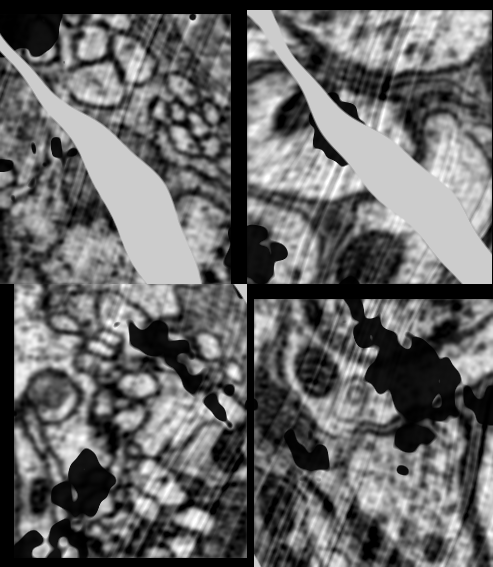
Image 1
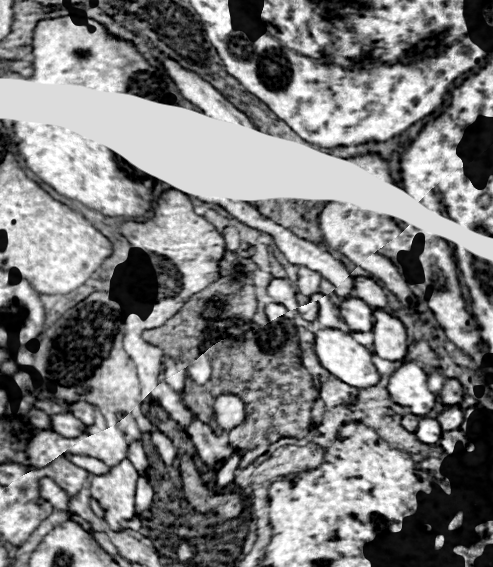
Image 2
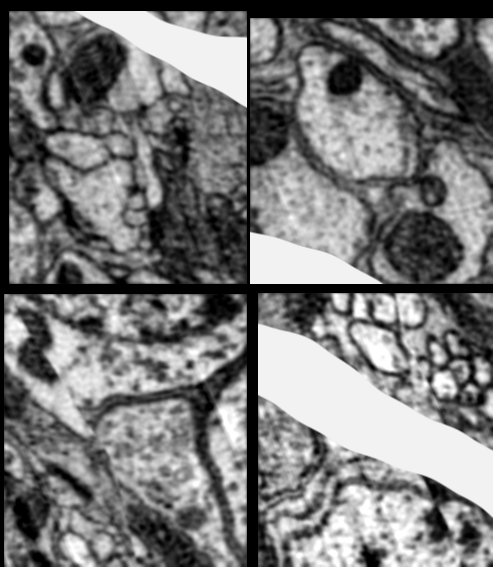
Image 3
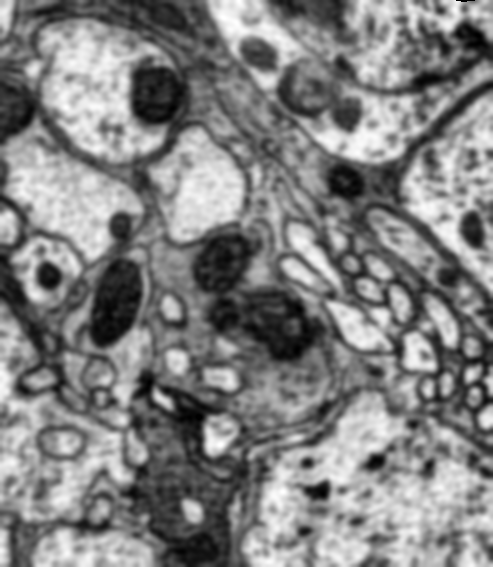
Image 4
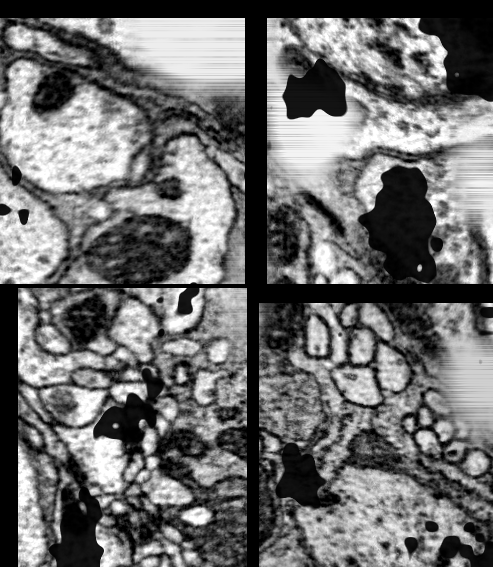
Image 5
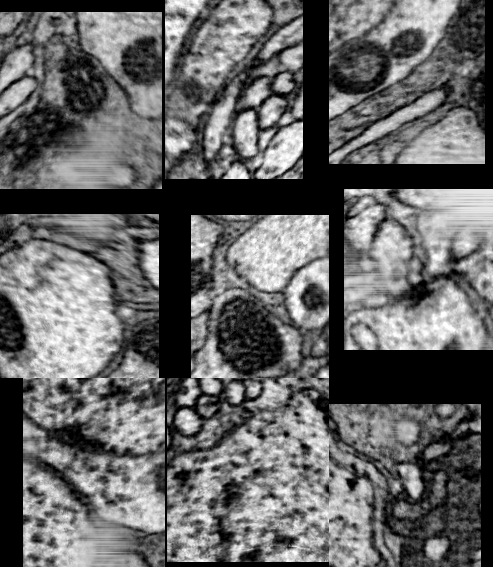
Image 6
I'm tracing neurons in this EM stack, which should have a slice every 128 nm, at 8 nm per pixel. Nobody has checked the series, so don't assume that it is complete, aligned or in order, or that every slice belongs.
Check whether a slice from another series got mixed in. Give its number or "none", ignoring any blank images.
none

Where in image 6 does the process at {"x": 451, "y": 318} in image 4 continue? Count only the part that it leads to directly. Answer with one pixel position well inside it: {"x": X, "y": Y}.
{"x": 212, "y": 139}

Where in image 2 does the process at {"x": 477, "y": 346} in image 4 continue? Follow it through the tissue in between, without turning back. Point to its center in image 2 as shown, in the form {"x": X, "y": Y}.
{"x": 453, "y": 392}

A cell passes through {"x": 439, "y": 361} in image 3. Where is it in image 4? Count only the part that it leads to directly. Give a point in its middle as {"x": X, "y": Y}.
{"x": 419, "y": 353}

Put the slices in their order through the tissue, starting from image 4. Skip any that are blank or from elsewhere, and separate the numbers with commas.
4, 6, 2, 3, 5, 1

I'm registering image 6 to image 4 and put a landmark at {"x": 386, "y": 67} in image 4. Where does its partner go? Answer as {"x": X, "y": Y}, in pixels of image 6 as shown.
{"x": 135, "y": 429}

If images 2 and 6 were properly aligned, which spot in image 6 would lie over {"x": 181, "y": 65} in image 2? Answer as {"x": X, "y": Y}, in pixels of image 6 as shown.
{"x": 469, "y": 65}

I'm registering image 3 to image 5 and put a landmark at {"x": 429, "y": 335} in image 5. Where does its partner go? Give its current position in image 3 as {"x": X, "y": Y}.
{"x": 187, "y": 556}

